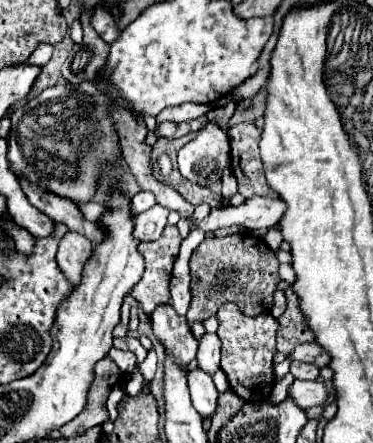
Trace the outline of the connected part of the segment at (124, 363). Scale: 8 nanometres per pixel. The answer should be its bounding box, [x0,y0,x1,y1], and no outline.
[109,348,137,374]

